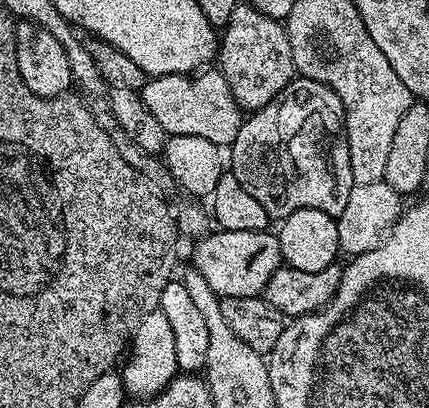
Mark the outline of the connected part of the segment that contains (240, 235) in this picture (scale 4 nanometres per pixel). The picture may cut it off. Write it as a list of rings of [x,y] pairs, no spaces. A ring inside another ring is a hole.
[[[212,230],[195,241],[191,267],[206,278],[210,290],[221,298],[250,298],[261,295],[270,278],[282,266],[280,237],[265,230]]]

